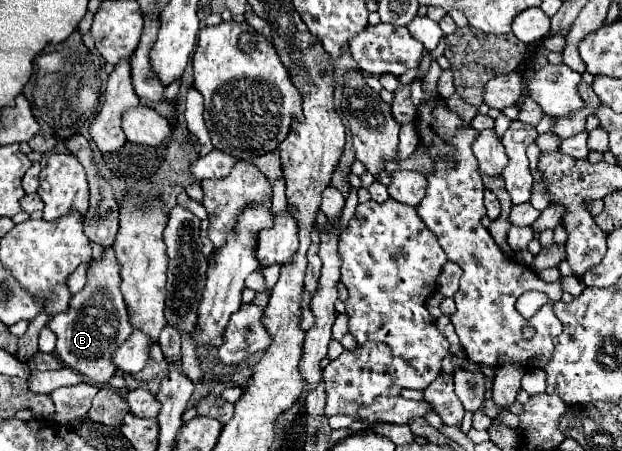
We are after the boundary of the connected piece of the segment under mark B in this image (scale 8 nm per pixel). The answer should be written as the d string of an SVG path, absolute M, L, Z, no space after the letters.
M108 246L102 250L100 260L92 260L88 264L86 286L78 294L70 298L70 310L60 312L50 318L48 328L56 334L54 354L72 370L94 380L98 384L108 384L114 376L116 368L110 362L112 352L132 334L132 326L128 322L126 304L120 292L120 266L114 258L114 248Z

